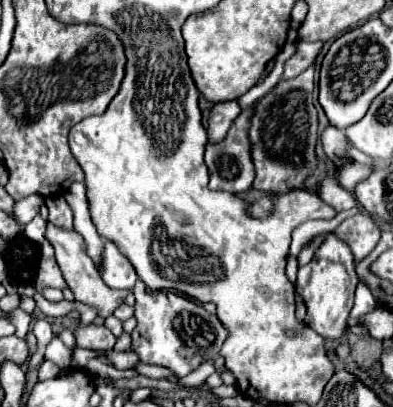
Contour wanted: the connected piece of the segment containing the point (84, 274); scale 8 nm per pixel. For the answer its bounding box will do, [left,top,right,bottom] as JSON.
[45,222,129,318]

